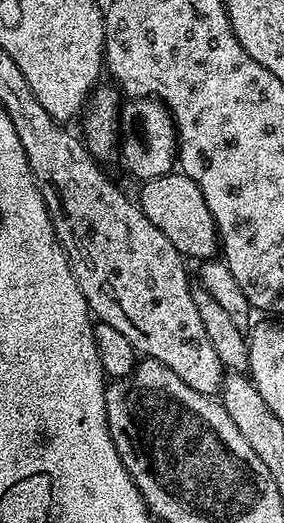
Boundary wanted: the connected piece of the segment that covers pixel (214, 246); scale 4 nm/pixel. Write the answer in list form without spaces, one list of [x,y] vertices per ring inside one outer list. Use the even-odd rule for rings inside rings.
[[[172,170],[152,180],[142,181],[143,188],[137,195],[139,209],[177,246],[179,253],[185,258],[191,256],[195,262],[210,260],[220,251],[219,232],[215,229],[213,214],[209,214],[209,206],[205,206],[205,198],[193,182],[182,170]]]

